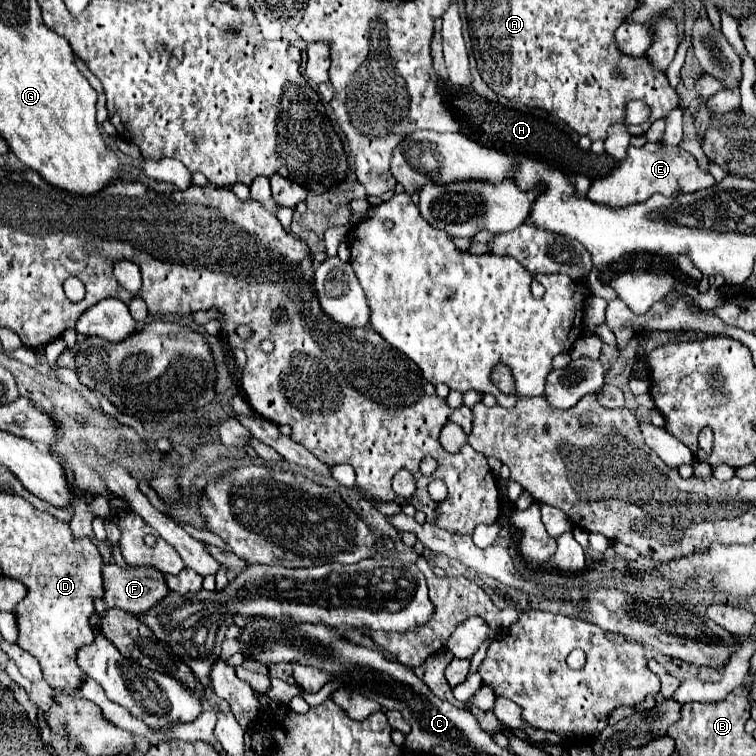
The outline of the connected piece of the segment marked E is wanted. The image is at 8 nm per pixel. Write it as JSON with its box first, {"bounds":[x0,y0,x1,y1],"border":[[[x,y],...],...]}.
{"bounds":[587,143,715,207],"border":[[[645,143],[643,147],[629,147],[627,157],[605,177],[593,181],[587,197],[595,203],[607,203],[611,207],[623,207],[639,201],[647,201],[653,193],[667,197],[675,193],[695,193],[713,187],[715,179],[701,171],[695,157],[681,147],[667,147],[663,143]]]}

